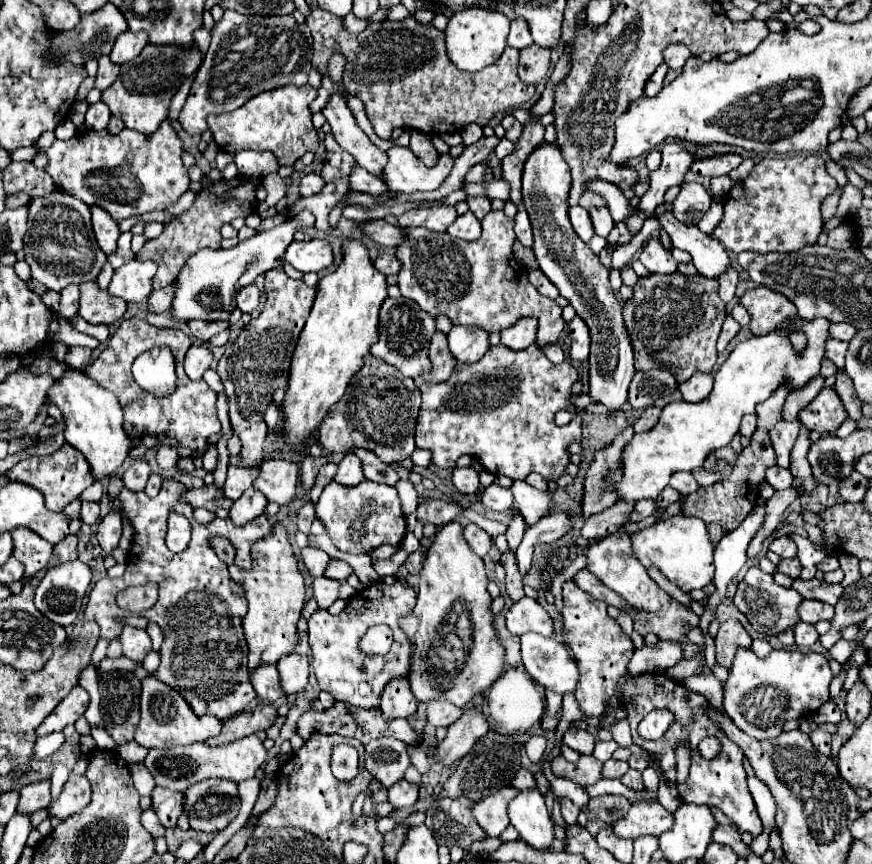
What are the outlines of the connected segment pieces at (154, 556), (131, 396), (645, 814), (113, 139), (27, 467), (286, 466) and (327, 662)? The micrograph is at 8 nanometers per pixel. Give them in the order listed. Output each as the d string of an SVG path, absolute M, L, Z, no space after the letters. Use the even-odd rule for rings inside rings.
M116 475L110 477L108 499L112 503L116 499L120 501L118 513L124 519L128 519L128 523L134 527L134 541L130 547L126 573L122 575L122 579L104 577L94 585L88 605L84 609L84 617L100 625L100 637L116 639L118 637L116 617L130 615L118 609L116 593L132 585L146 583L158 585L160 591L158 603L152 609L144 611L144 617L158 623L158 627L164 633L164 643L160 647L162 663L154 671L154 677L176 689L190 703L196 715L200 717L214 715L220 721L224 721L228 717L242 713L250 705L250 701L256 699L256 691L252 689L246 671L248 647L242 633L242 619L246 615L248 603L244 597L244 589L230 577L228 565L218 559L214 547L210 545L210 539L214 535L226 537L236 549L234 563L240 569L250 569L250 551L256 541L272 533L272 525L268 523L266 515L260 515L258 519L242 527L232 525L229 517L216 518L207 525L198 525L192 517L192 505L180 499L182 493L186 491L188 487L184 483L166 479L162 483L158 497L150 499L144 491L134 493L126 489L120 477ZM172 511L184 515L192 525L190 545L182 553L172 553L164 543L166 521Z
M132 303L128 305L128 311L124 315L126 321L120 323L120 327L116 329L116 333L110 337L106 349L100 353L100 357L86 365L86 375L90 375L94 381L98 381L102 387L110 389L124 411L124 431L128 437L132 439L144 439L148 435L152 437L168 437L168 439L176 439L180 445L188 447L188 449L204 449L204 441L208 435L212 433L220 433L220 421L216 417L216 393L206 385L206 381L190 381L182 369L182 361L186 351L190 349L192 341L190 337L180 331L180 329L158 329L158 327L182 327L182 323L176 323L172 311L164 311L164 313L152 313L144 303ZM130 317L138 317L138 319L130 319ZM152 325L158 327L152 327ZM160 345L168 345L174 359L176 359L176 389L166 395L166 397L154 397L150 393L144 393L138 383L132 377L132 361L152 349L152 347L160 347Z
M634 803L624 819L614 825L618 837L636 839L638 835L662 835L674 823L672 813L668 813L660 803Z
M170 119L162 121L160 129L152 135L136 133L132 129L122 129L118 135L110 135L106 129L102 129L102 131L86 129L86 131L76 133L68 141L54 141L52 147L46 149L44 153L48 157L46 171L56 181L56 187L78 197L86 205L104 207L112 215L114 221L138 217L138 215L150 213L154 209L168 209L190 187L188 171L182 165L182 139L172 129Z
M64 443L54 455L32 457L32 459L24 459L24 461L16 463L6 473L6 477L12 481L24 481L24 483L36 487L44 495L46 507L50 511L62 511L70 501L78 499L80 493L94 483L92 469L88 467L86 457L82 453L78 453L78 449L72 449L68 443Z
M268 459L260 465L260 475L254 487L266 495L268 501L286 505L296 495L296 479L300 477L300 467L288 459Z
M374 583L364 587L358 595L354 595L348 605L338 615L330 615L324 609L318 609L307 620L308 641L311 649L311 665L316 673L318 685L322 691L328 691L336 701L362 707L362 709L376 709L380 707L380 697L384 687L392 679L404 679L410 671L412 659L412 641L400 629L398 619L412 613L416 603L416 593L412 587L402 583L386 585ZM376 623L386 623L394 631L394 643L386 655L364 655L358 651L356 643L366 633L368 627ZM322 653L322 655L320 655Z

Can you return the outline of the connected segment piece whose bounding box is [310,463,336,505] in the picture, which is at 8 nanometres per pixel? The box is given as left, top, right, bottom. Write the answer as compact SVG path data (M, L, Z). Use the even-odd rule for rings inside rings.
M326 463L326 465L320 469L320 473L318 473L318 477L316 477L316 483L314 483L312 491L310 491L310 501L312 501L314 505L318 503L318 497L320 497L320 493L324 491L324 487L326 487L330 481L334 481L334 475L336 475L336 465L334 465L334 463Z

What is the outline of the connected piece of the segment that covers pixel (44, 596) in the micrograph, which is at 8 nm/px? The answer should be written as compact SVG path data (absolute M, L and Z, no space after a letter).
M68 561L68 563L62 563L58 567L52 567L46 571L44 579L40 581L38 589L36 589L36 597L34 597L34 603L36 603L36 609L48 617L50 621L62 625L62 627L68 627L76 621L80 609L82 609L82 603L84 603L84 595L86 595L86 589L90 585L90 579L92 579L92 573L90 573L90 567L82 561Z

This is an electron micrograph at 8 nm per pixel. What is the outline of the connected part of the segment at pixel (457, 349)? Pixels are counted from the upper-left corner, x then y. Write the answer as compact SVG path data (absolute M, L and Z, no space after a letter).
M456 325L448 333L448 349L460 363L478 363L488 347L488 335L476 327Z

